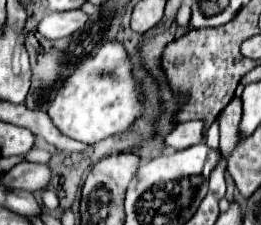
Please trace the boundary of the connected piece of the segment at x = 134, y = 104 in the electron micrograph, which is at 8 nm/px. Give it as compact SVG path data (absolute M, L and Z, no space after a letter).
M104 41L100 49L56 87L50 99L48 115L52 123L70 139L92 145L116 133L122 133L142 111L142 95L132 79L130 57L122 43Z

